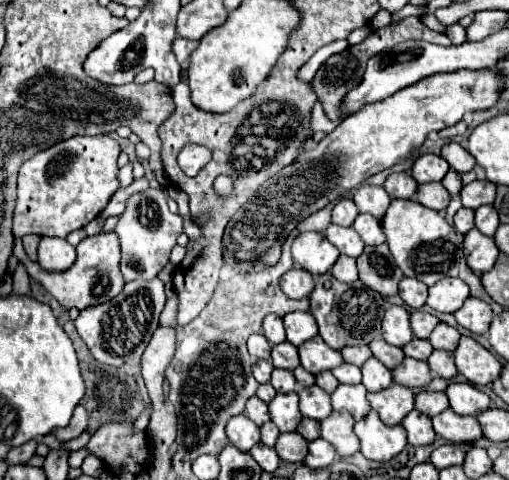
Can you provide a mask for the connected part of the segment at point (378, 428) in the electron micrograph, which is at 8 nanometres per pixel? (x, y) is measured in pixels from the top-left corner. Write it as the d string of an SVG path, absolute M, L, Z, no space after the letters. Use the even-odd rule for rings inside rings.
M377 411L355 423L355 435L361 441L361 453L371 461L389 461L403 451L407 445L407 435L401 425L389 427L381 423Z

